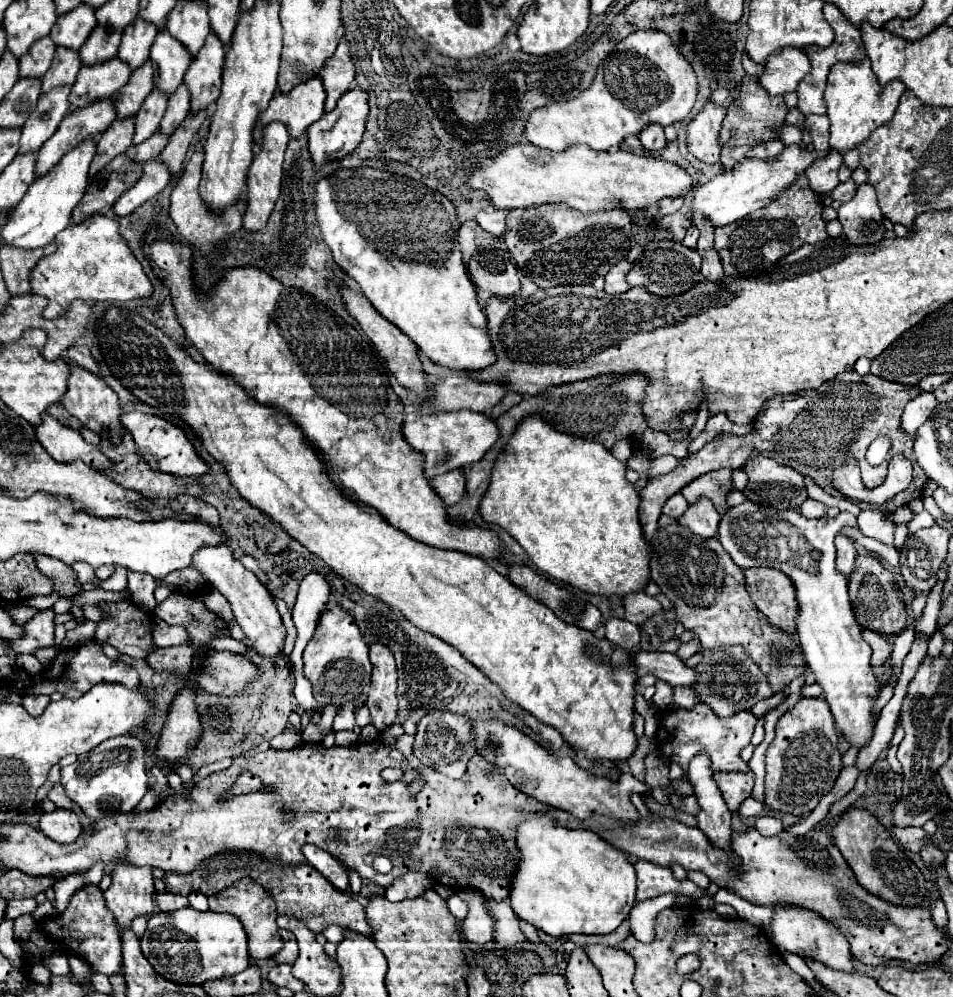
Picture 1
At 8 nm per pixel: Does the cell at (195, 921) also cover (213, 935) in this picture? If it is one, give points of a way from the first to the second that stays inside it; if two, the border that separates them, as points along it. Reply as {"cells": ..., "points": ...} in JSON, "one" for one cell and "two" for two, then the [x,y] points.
{"cells":"one","points":[[205,928]]}

